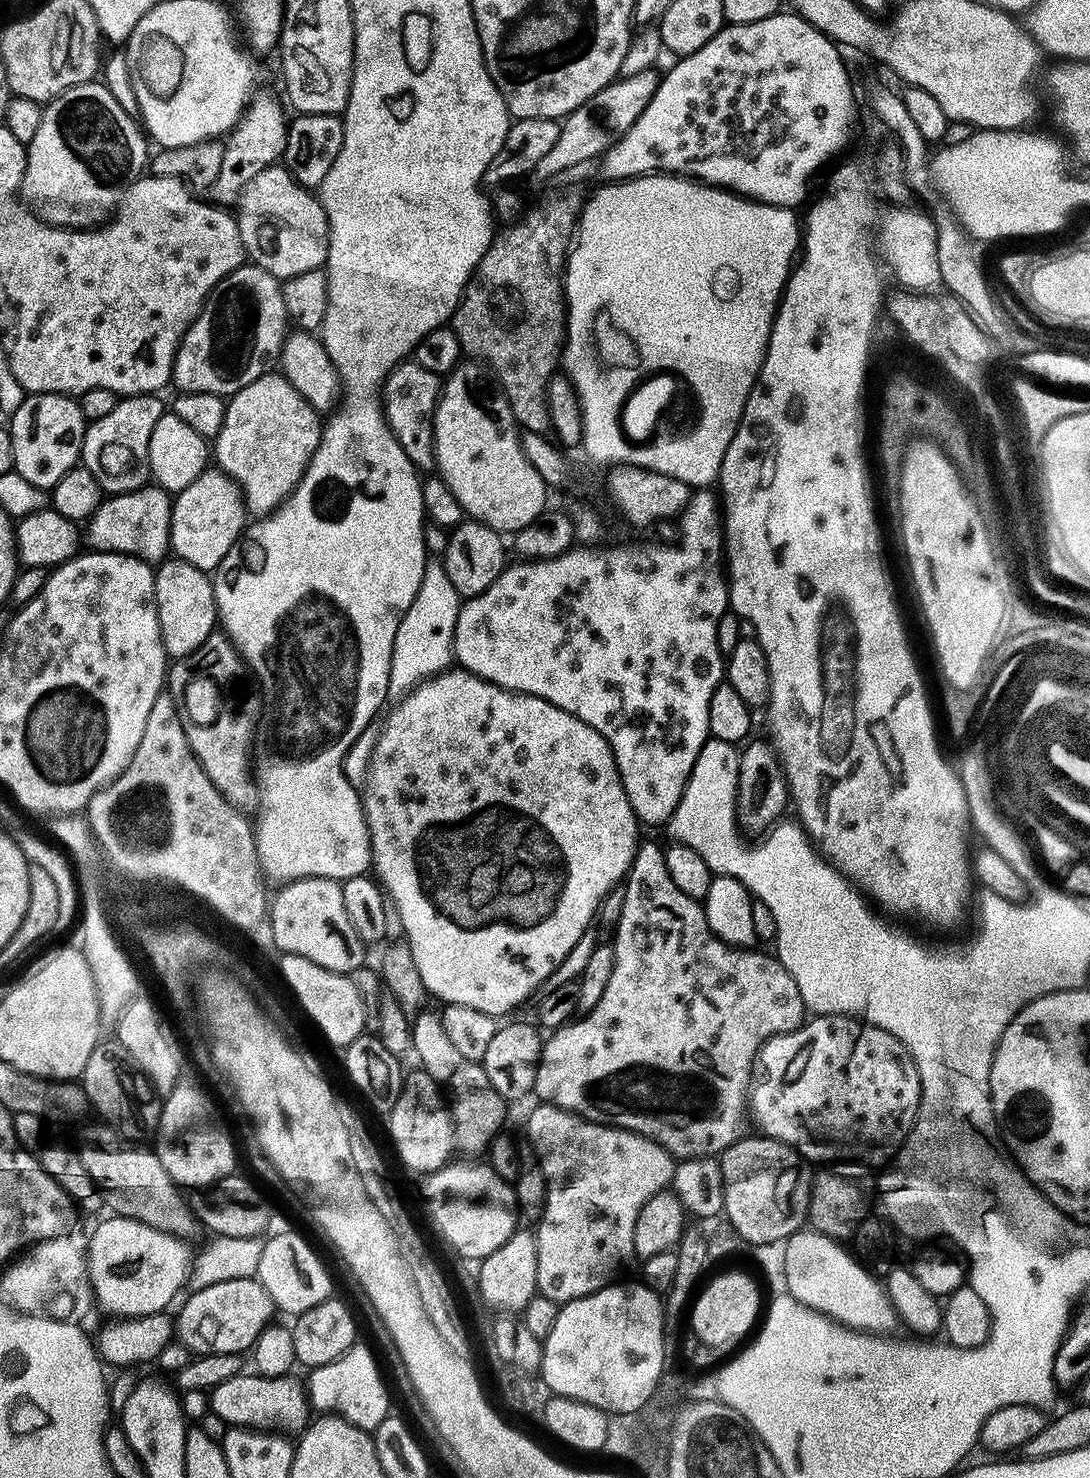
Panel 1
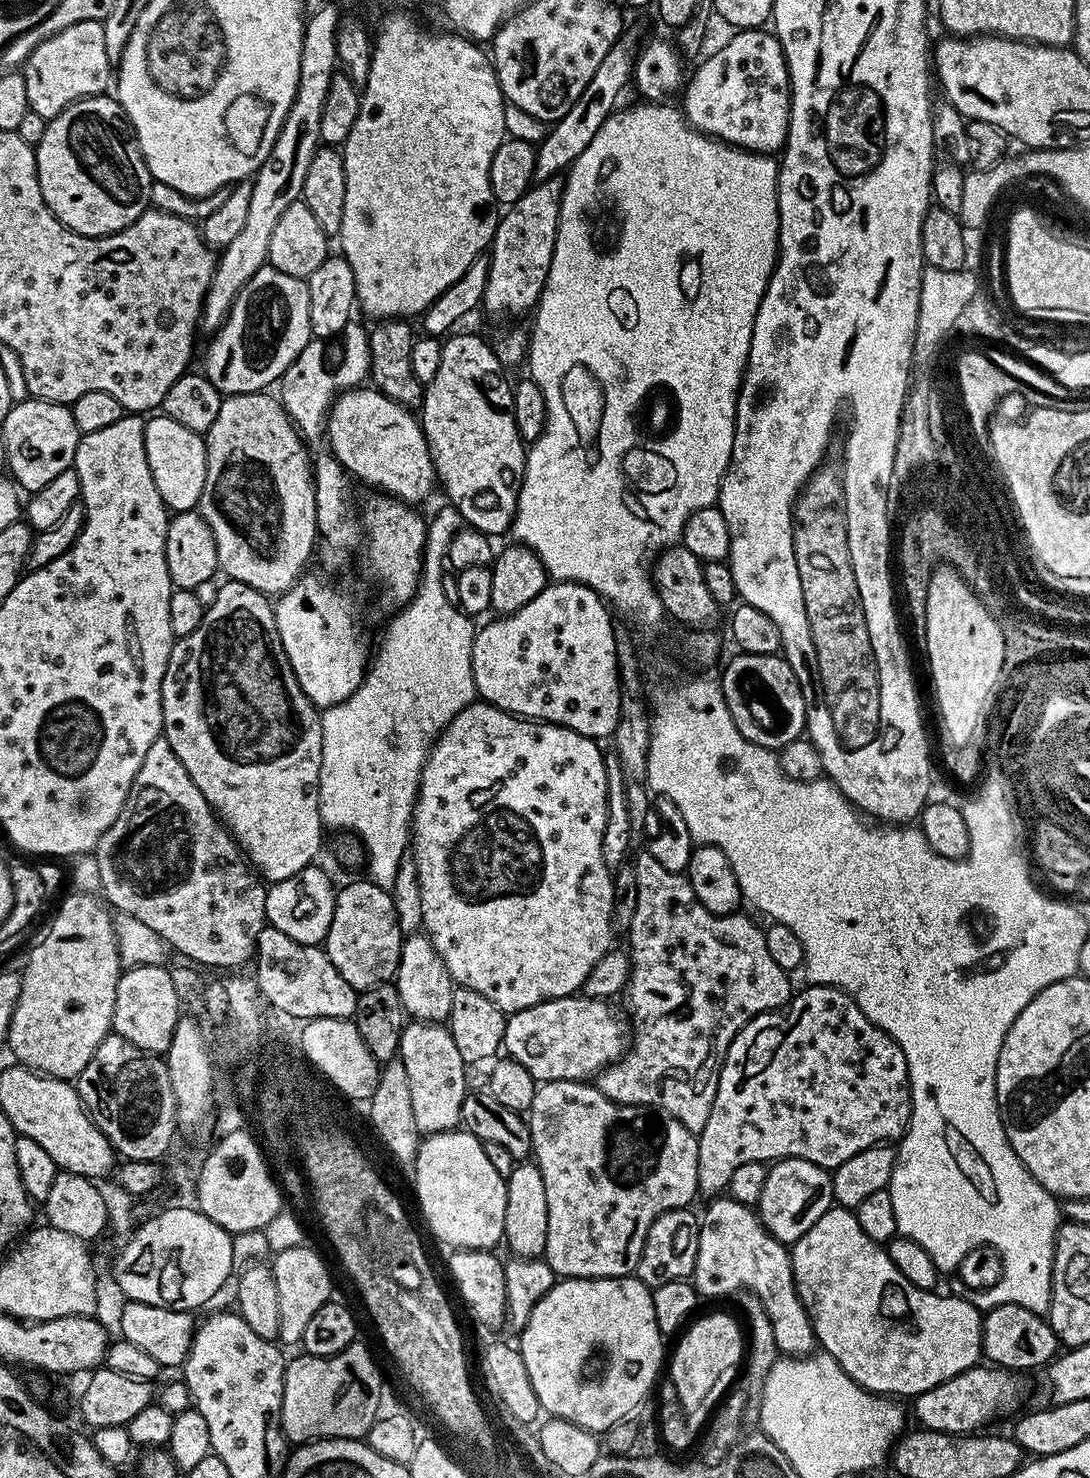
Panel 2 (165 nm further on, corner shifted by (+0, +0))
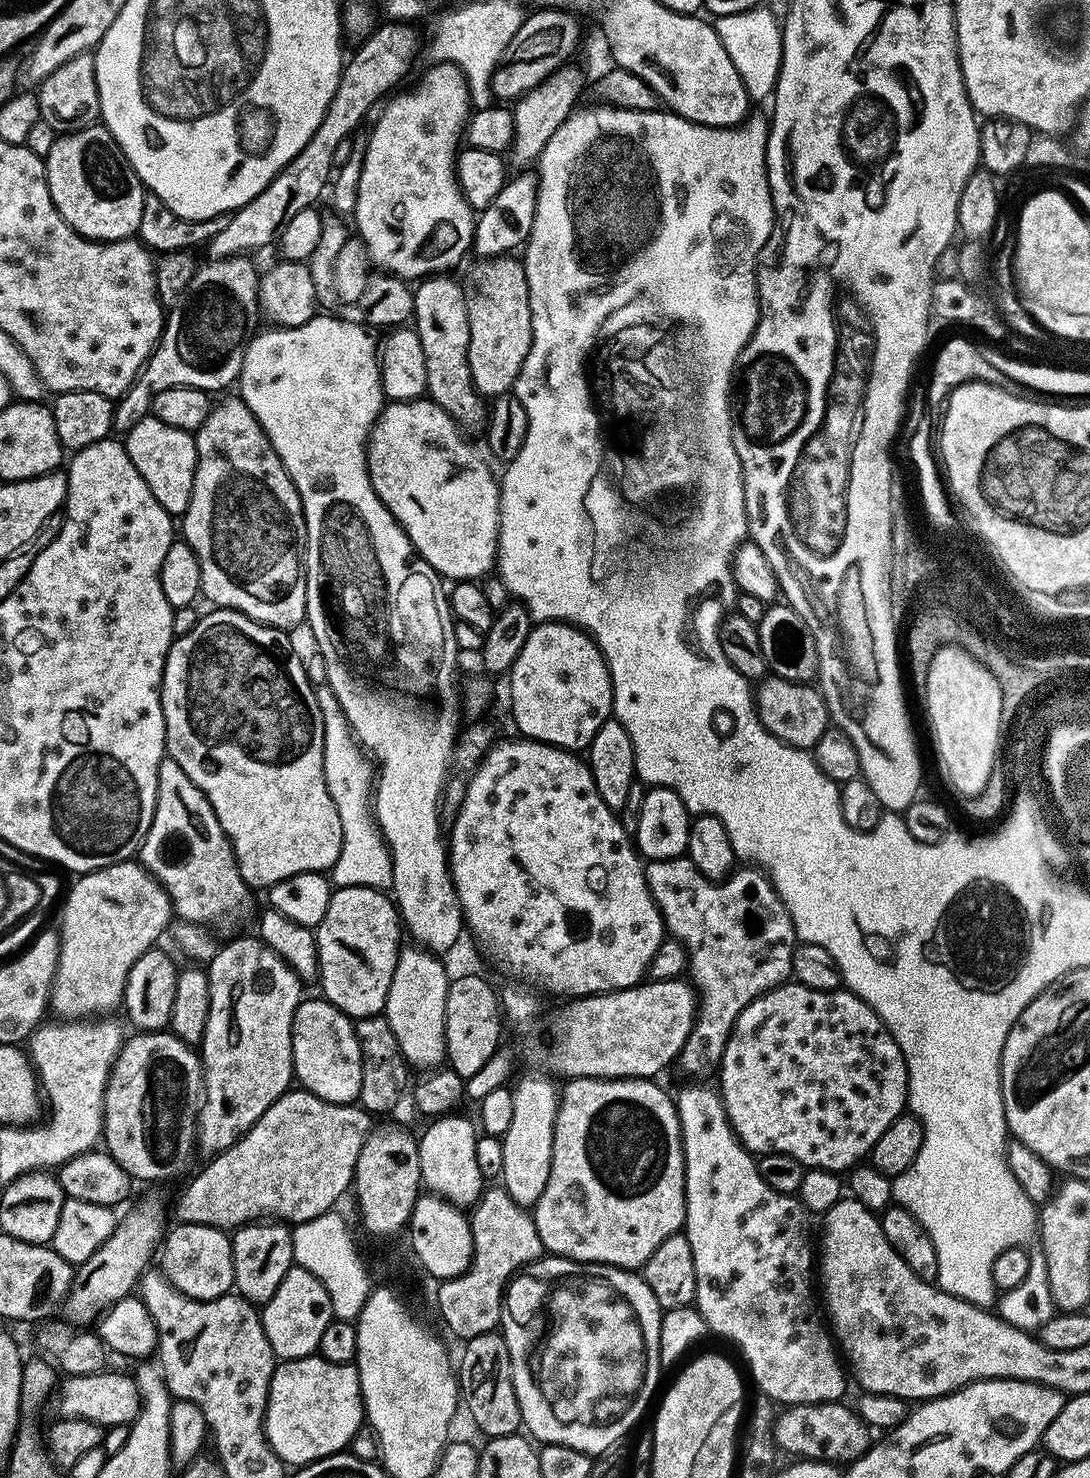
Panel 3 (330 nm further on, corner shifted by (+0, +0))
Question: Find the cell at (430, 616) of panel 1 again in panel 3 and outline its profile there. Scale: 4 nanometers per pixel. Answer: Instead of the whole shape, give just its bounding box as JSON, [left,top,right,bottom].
[316,686,392,889]

